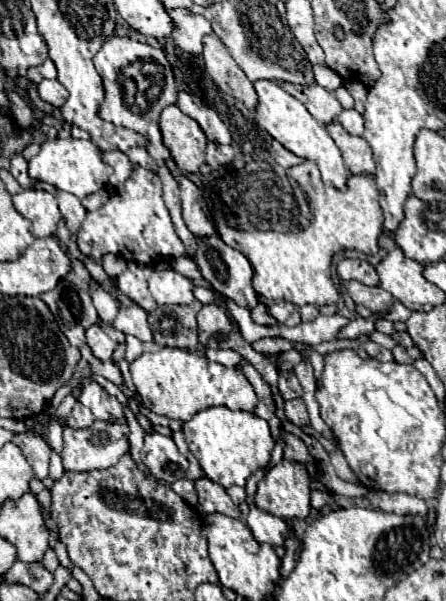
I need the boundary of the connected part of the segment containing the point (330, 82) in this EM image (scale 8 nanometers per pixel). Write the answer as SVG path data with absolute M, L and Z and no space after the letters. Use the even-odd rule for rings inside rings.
M313 65L312 70L316 82L329 91L334 91L339 88L339 86L344 85L342 78L327 67Z

